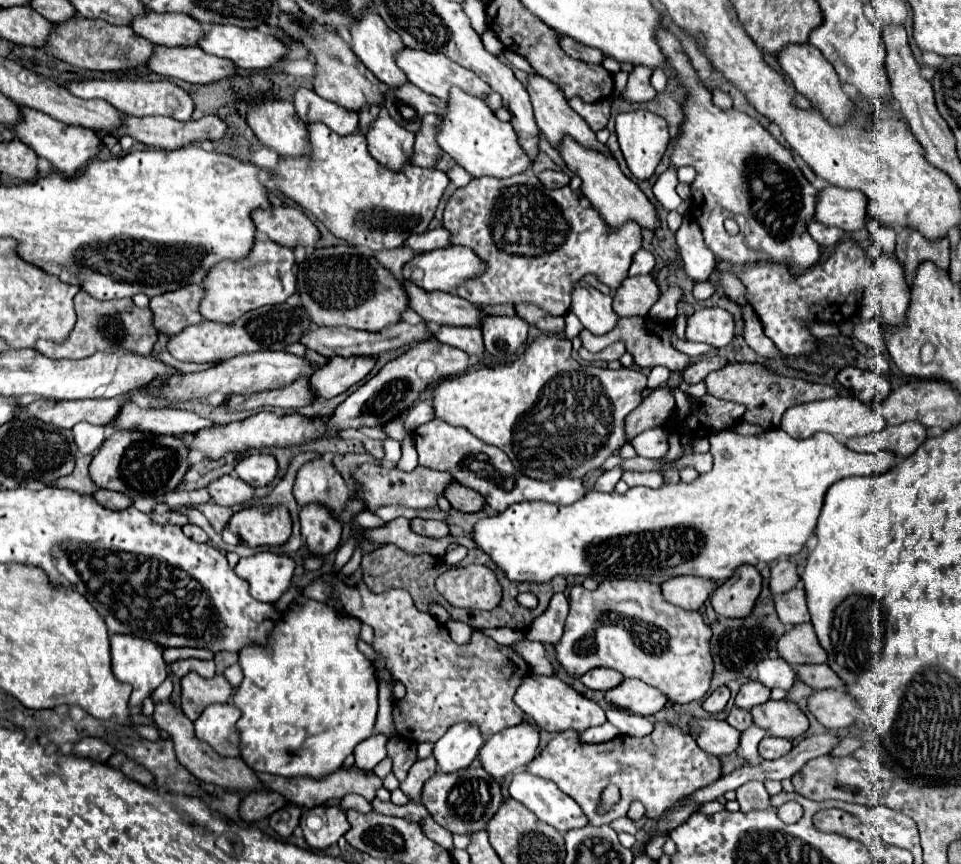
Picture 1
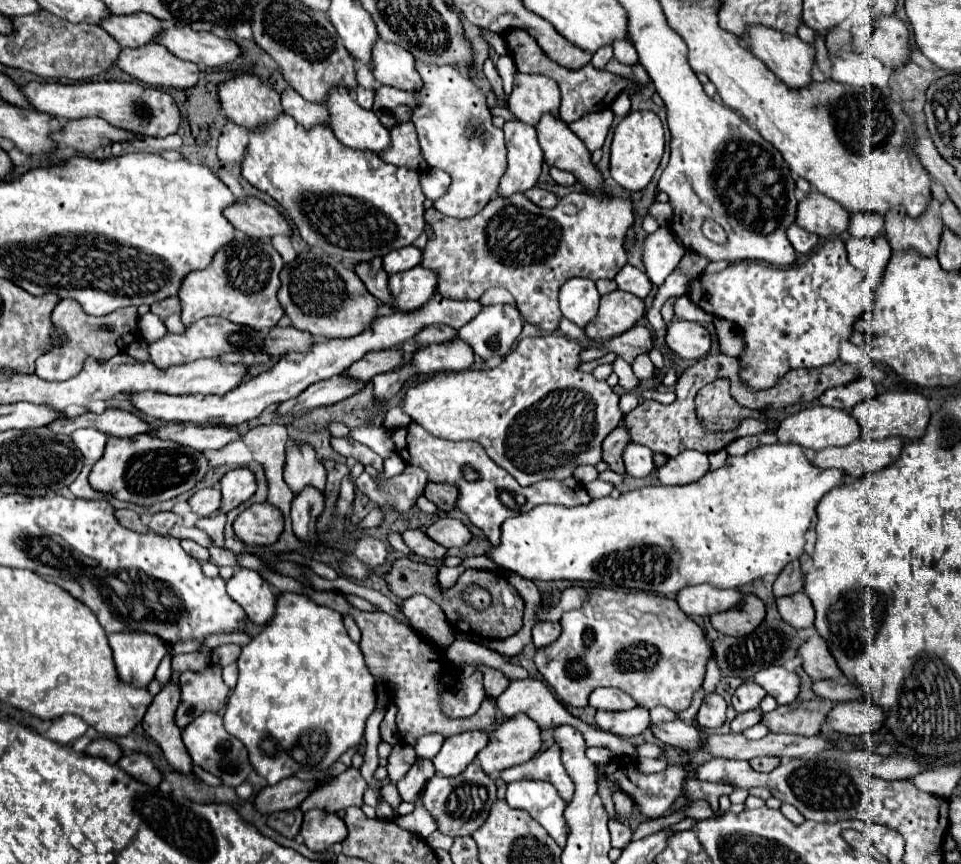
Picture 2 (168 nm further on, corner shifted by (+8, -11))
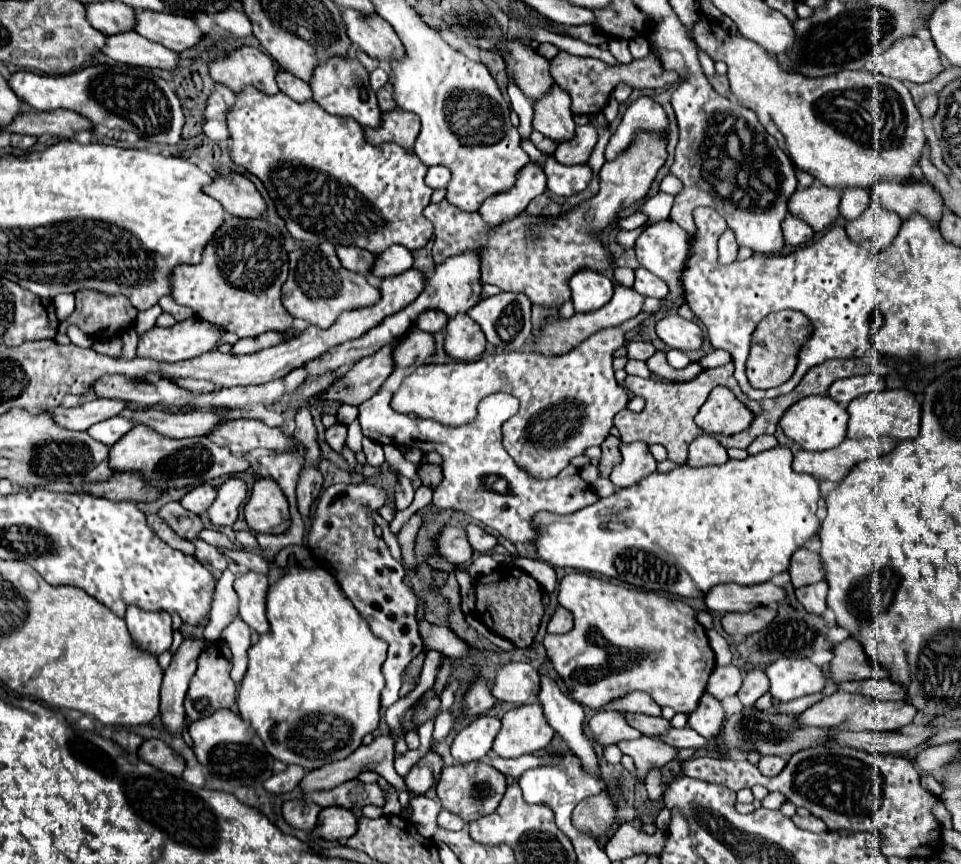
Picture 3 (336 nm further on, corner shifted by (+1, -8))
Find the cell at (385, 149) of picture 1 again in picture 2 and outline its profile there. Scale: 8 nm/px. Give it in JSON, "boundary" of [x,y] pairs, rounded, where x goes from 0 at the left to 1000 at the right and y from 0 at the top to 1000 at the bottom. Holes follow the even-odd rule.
{"boundary":[[[347,103],[340,126],[344,131],[342,147],[357,168],[392,179],[407,170],[405,152],[394,142],[388,128],[376,126],[363,105]]]}

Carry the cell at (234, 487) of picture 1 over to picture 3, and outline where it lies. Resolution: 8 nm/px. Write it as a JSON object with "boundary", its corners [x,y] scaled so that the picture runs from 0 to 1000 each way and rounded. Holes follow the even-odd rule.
{"boundary":[[[208,560],[200,565],[196,572],[191,572],[187,583],[202,595],[212,595],[214,588],[223,581],[223,576],[225,576],[225,565],[219,560]]]}

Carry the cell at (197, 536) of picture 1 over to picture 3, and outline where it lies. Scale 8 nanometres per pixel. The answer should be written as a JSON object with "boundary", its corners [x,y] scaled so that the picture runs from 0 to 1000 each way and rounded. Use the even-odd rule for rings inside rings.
{"boundary":[[[204,625],[202,630],[204,630],[204,646],[206,646],[206,650],[219,653],[219,655],[223,655],[229,662],[233,662],[237,657],[237,648],[233,646],[233,641],[227,639],[225,632],[214,630],[212,625]]]}

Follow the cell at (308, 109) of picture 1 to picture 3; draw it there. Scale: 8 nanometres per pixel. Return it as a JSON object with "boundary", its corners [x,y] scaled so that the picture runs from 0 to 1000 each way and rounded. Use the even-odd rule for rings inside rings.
{"boundary":[[[289,81],[287,86],[287,95],[289,95],[289,102],[300,109],[302,113],[306,113],[308,118],[318,118],[325,113],[325,104],[320,100],[320,95],[308,90],[306,86],[300,86],[300,81]]]}

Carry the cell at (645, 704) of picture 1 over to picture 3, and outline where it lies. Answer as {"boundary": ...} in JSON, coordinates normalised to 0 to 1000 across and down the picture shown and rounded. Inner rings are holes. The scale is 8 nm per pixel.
{"boundary":[[[622,824],[614,831],[612,836],[616,854],[622,856],[622,861],[626,863],[637,863],[643,861],[647,856],[660,856],[664,852],[668,852],[662,843],[658,843],[651,831],[645,824]]]}

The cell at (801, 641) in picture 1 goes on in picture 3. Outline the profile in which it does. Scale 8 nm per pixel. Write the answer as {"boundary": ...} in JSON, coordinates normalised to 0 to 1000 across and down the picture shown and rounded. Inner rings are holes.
{"boundary":[[[878,741],[868,748],[868,762],[864,766],[864,780],[874,792],[880,787],[903,787],[903,785],[924,785],[918,771],[909,771],[905,762],[901,762],[901,752],[897,752],[895,743]]]}

